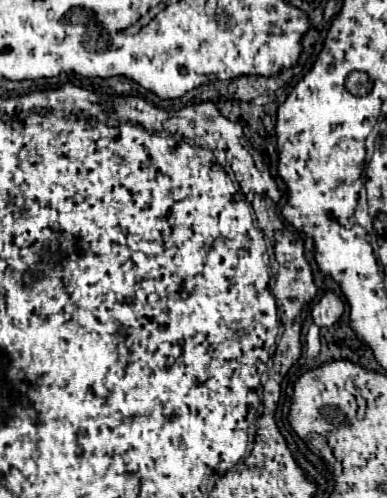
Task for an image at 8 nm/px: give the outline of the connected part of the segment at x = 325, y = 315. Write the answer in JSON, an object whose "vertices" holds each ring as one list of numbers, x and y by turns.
{"vertices":[[326,292,324,298,312,308,312,320,316,326,332,326,344,312,344,302,334,294]]}

